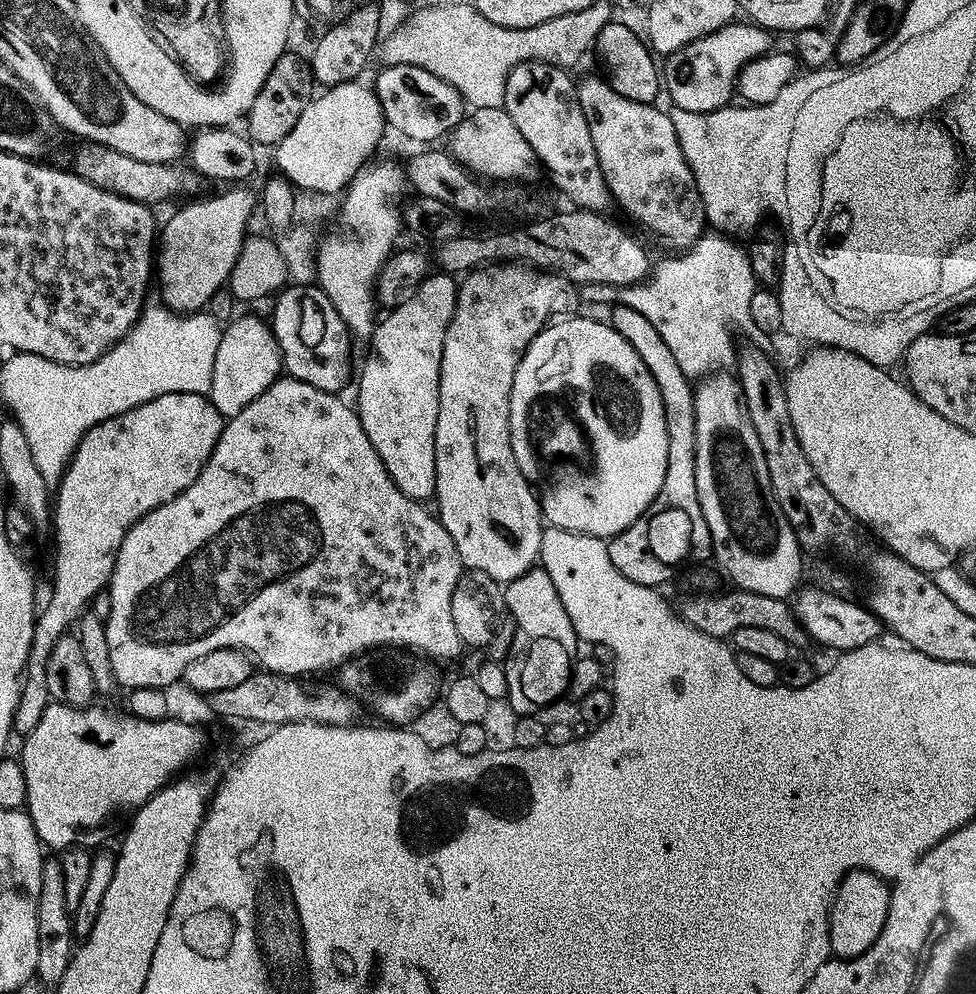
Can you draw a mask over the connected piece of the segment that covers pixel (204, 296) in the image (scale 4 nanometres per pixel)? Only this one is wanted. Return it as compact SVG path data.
M228 186L225 192L220 193L218 196L208 196L205 200L196 200L193 204L188 204L185 208L180 208L168 220L168 225L163 225L162 239L158 244L158 280L160 276L160 284L162 286L162 298L166 302L165 307L178 314L187 314L194 311L203 309L204 305L218 290L222 289L229 283L229 276L232 272L232 267L236 265L236 260L240 257L240 249L244 247L246 233L244 231L248 228L248 219L252 216L252 207L257 207L258 200L251 196L246 189L240 188L244 186Z

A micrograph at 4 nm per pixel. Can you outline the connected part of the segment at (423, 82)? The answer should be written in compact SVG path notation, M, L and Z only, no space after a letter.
M389 64L381 67L376 76L374 91L384 111L384 118L389 129L401 132L412 140L436 140L439 136L447 137L452 129L457 128L466 115L466 105L460 92L450 82L430 74L430 70L422 70L422 66L413 64Z

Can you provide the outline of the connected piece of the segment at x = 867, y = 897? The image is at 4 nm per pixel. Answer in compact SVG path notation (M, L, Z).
M861 868L847 872L840 885L836 887L832 908L828 911L831 955L842 960L853 960L854 957L870 950L878 934L882 934L882 926L886 926L886 914L889 910L890 888L884 877Z

